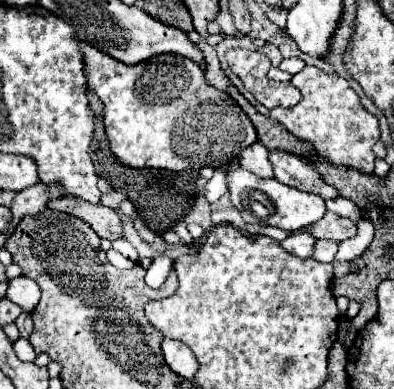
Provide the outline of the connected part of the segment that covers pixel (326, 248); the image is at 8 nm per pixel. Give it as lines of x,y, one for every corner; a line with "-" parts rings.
317,241
315,243
315,253
313,253
313,259
317,261
323,261
323,263
329,263
333,261
335,253
337,253
337,247
339,247
339,241

